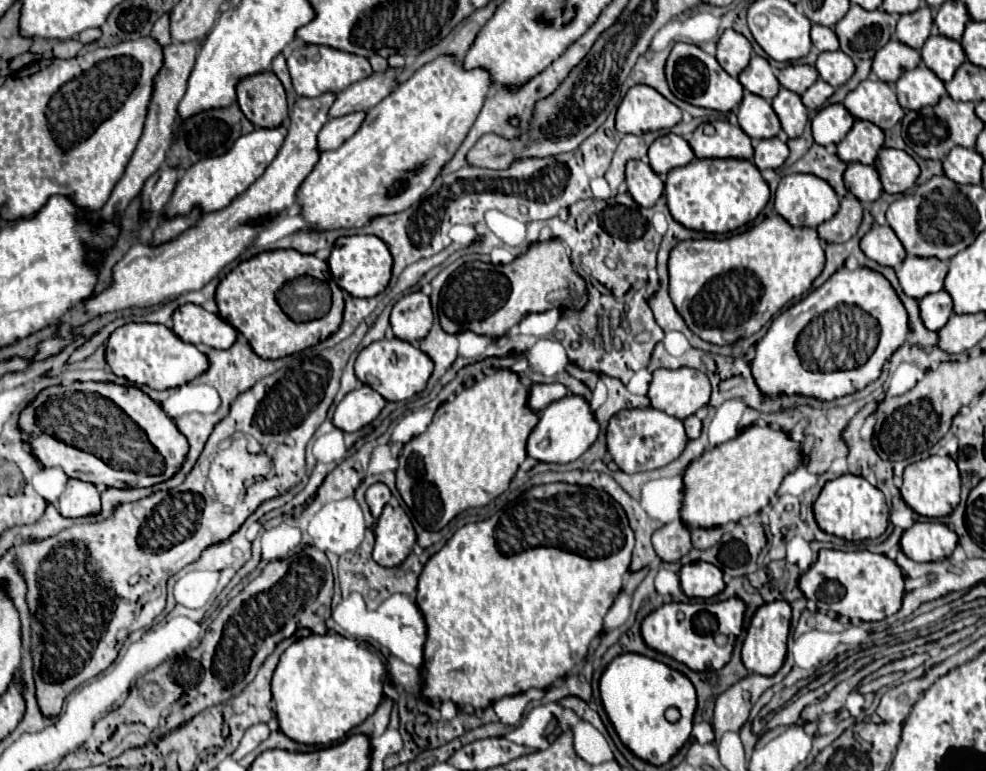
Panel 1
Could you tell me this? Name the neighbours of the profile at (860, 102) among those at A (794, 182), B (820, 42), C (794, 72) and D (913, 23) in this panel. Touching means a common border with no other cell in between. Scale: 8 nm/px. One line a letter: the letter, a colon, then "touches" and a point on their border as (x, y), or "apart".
A: apart
B: apart
C: apart
D: apart

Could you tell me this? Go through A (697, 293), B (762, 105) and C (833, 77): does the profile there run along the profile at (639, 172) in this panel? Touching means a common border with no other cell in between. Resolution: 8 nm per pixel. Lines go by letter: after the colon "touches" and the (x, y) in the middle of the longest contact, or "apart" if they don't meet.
A: apart
B: apart
C: apart

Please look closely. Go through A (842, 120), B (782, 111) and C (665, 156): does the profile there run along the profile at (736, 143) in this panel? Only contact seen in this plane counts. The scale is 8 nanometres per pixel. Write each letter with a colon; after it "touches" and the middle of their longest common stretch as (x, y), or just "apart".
A: apart
B: apart
C: touches (692, 149)

